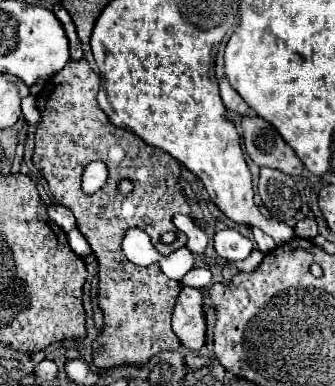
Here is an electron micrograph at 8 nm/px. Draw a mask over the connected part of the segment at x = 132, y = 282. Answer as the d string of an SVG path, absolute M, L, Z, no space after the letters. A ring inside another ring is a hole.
M70 59L62 71L46 81L40 93L44 99L36 99L40 121L36 123L34 133L36 145L32 163L48 181L48 189L54 199L60 205L72 209L78 231L88 239L92 253L98 257L100 281L96 301L104 315L104 325L92 343L92 357L98 369L108 369L122 363L142 365L160 349L178 349L180 339L176 339L170 327L170 317L176 297L182 289L180 283L164 277L158 267L140 267L130 263L122 253L120 241L126 229L140 227L150 235L152 245L162 255L170 255L188 241L188 237L174 227L172 217L176 213L186 213L192 217L192 209L182 193L180 161L156 147L146 145L138 135L114 127L96 103L98 87L100 77L92 71L86 59ZM92 161L106 163L108 181L102 191L88 197L80 191L80 181L84 169ZM120 179L130 179L134 183L134 191L128 195L128 199L122 199L116 193ZM166 231L174 231L178 235L172 245L160 243L160 235ZM154 269L158 271L156 277L152 275Z

